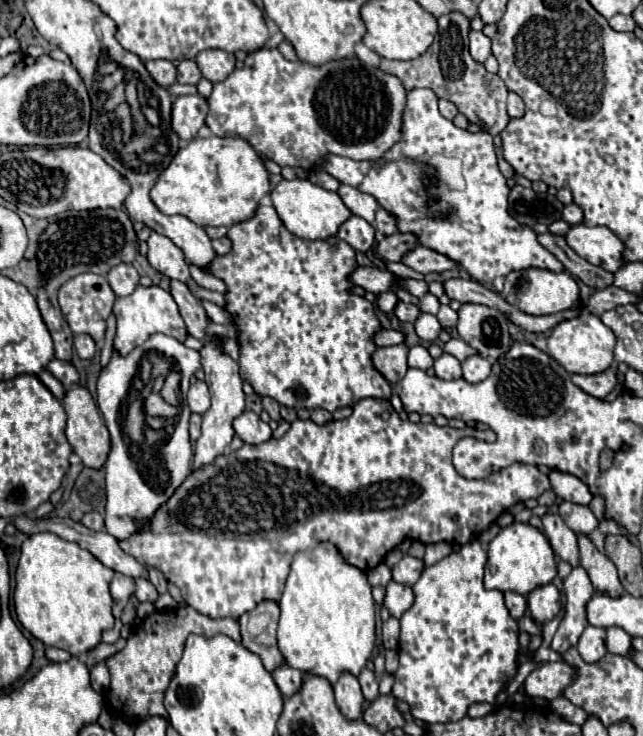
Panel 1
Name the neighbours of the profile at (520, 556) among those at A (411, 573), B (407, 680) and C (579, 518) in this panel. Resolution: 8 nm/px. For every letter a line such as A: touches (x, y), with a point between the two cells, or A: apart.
A: apart
B: touches (483, 575)
C: apart

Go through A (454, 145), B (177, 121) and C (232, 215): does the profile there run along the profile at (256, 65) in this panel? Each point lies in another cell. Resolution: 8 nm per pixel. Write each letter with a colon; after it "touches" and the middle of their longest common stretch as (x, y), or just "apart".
A: touches (372, 159)
B: touches (207, 112)
C: touches (236, 136)

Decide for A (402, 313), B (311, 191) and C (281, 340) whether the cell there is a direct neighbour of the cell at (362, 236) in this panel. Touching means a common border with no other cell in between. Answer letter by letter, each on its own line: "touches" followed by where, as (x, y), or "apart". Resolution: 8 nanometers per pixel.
A: apart
B: touches (342, 223)
C: touches (346, 243)

